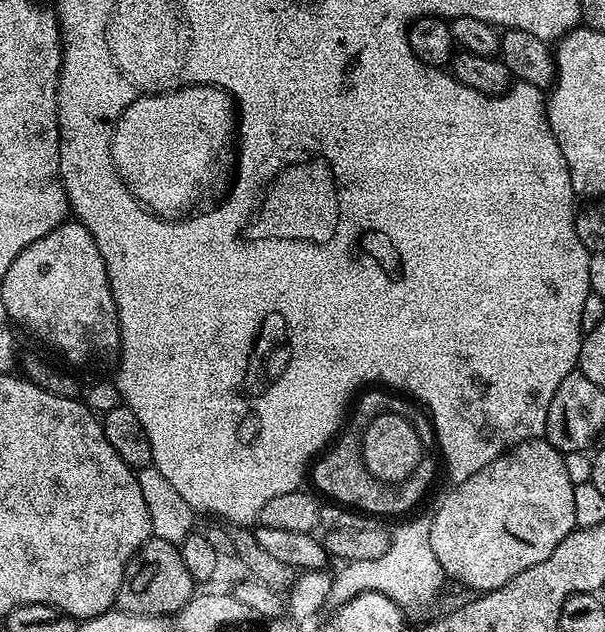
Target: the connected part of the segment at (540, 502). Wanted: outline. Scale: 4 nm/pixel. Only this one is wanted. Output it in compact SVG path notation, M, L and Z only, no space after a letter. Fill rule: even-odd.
M547 439L524 441L515 446L514 449L508 449L507 452L499 454L491 463L487 463L487 467L483 467L483 471L475 471L475 475L471 475L471 479L450 488L451 491L442 499L441 506L437 510L432 510L433 522L431 523L430 535L431 547L434 548L435 556L442 564L442 571L450 582L452 580L458 581L459 584L466 585L469 589L477 589L473 591L478 594L489 593L493 589L503 587L503 583L515 579L515 575L519 575L519 571L527 571L527 567L535 567L535 563L542 561L546 553L550 553L552 549L559 547L562 537L567 536L569 530L578 528L577 493L573 490L573 477L569 474L565 461L566 458L563 454Z

